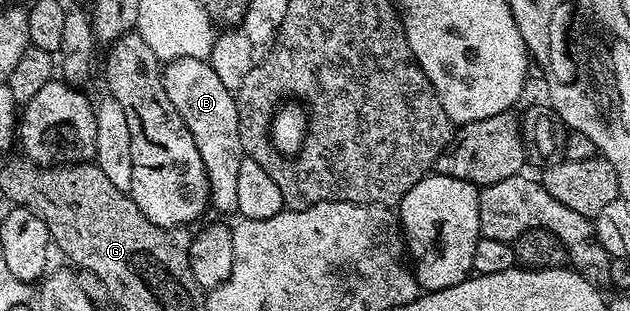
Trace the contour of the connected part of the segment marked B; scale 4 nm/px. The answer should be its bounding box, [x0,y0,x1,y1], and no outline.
[162,58,245,213]

